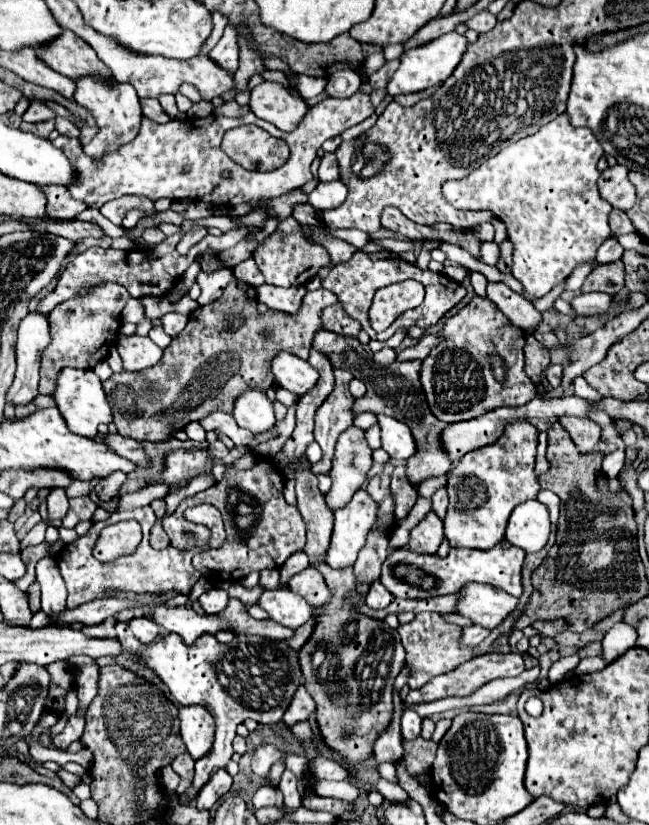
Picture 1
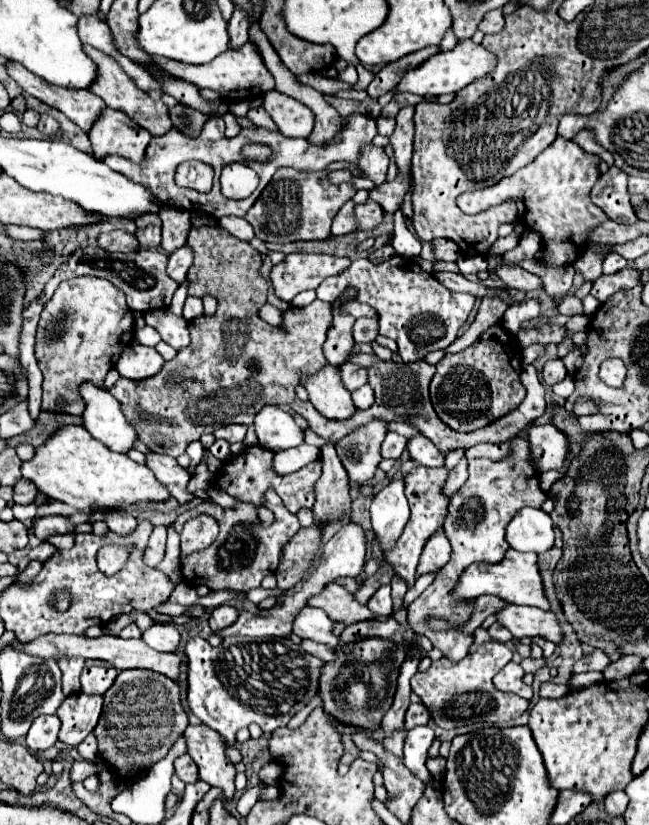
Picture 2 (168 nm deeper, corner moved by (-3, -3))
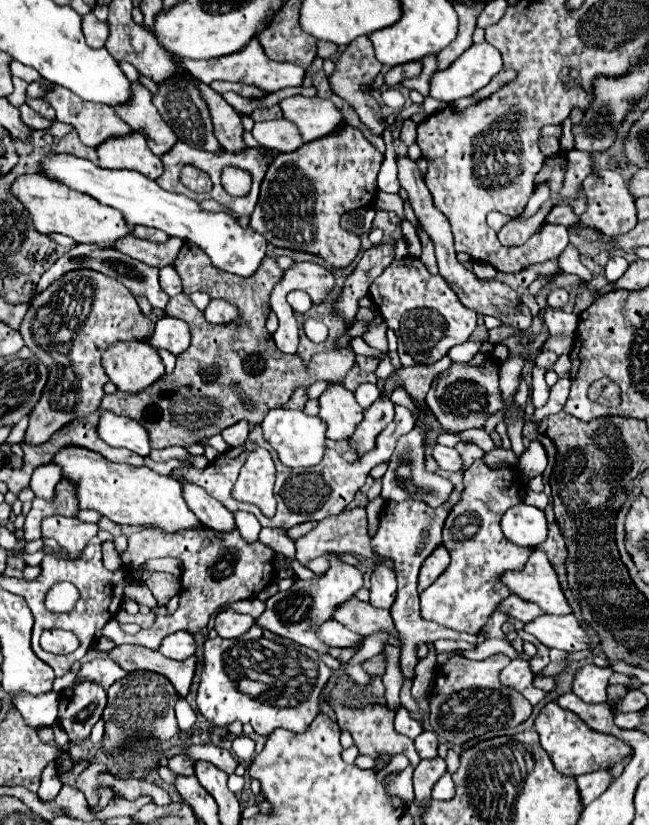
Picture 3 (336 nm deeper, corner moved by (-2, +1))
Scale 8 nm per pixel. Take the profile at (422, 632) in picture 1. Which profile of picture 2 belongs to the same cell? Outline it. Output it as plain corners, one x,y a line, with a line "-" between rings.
488,641
488,643
482,643
474,653
468,653
458,663
448,661
446,657
442,657
440,661
434,661
428,671
416,673
412,677
412,691
426,705
434,705
432,719
442,729
454,729
454,727
462,727
462,725
476,727
476,725
482,725
482,717
484,717
484,725
488,725
488,723
506,725
528,709
526,699
522,699
516,693
502,693
492,683
492,677
510,659
512,659
512,651
508,649
508,645

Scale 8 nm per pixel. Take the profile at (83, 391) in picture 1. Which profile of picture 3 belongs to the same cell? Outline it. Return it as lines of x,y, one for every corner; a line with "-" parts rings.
103,411
103,415
101,415
99,437
109,447
125,447
125,449
131,449
133,453
137,453
141,457
147,457
151,451
147,429
141,427
133,419
119,417
111,411

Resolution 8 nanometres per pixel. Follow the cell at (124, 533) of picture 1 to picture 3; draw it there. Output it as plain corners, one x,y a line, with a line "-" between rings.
103,543
103,565
105,565
109,571
123,569
123,561
121,561
119,553
115,551
113,543

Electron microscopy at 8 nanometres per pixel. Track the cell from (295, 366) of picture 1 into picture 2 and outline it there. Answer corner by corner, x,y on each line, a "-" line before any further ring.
324,365
314,375
300,377
300,385
308,391
310,403
328,419
348,419
352,409
356,409
340,381
338,369
332,365

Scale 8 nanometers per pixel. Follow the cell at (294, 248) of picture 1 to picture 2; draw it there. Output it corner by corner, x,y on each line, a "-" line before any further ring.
286,255
282,263
270,271
270,283
282,301
294,299
296,293
316,289
326,277
338,275
350,267
348,257
334,255

